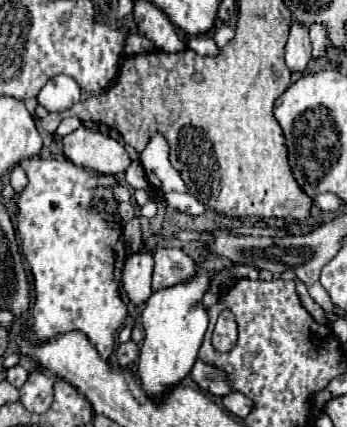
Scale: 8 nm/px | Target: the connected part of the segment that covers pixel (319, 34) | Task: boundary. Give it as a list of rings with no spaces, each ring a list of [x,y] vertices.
[[[312,24],[310,26],[310,40],[312,40],[312,46],[314,46],[314,56],[326,56],[326,50],[324,50],[324,44],[328,40],[326,36],[326,28],[322,24]]]

